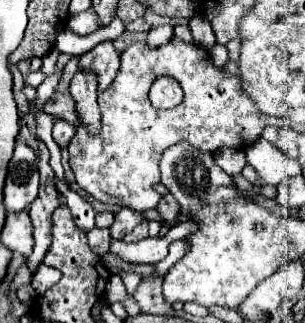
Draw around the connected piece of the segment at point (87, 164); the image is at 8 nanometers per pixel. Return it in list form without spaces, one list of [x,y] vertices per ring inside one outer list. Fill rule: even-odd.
[[[174,37],[168,45],[162,45],[162,47],[156,47],[156,49],[148,47],[146,43],[132,43],[120,55],[120,69],[116,73],[116,79],[112,81],[112,85],[104,93],[98,95],[98,107],[100,107],[100,113],[102,113],[100,135],[92,137],[92,135],[86,133],[84,127],[80,127],[76,131],[76,135],[72,137],[70,145],[68,145],[70,167],[74,171],[76,183],[90,197],[94,197],[100,203],[128,207],[128,209],[134,209],[138,213],[148,211],[148,209],[156,209],[156,205],[162,197],[154,191],[154,185],[160,183],[158,161],[160,161],[160,153],[166,147],[186,139],[204,153],[212,153],[220,147],[246,149],[248,145],[252,145],[260,137],[260,133],[266,127],[286,125],[286,121],[280,119],[280,117],[268,117],[268,115],[260,113],[256,109],[256,105],[248,99],[248,95],[242,91],[240,81],[236,77],[232,77],[228,71],[218,71],[212,65],[212,59],[210,59],[206,49],[202,49],[200,45],[184,43],[178,37]],[[158,75],[160,77],[162,75],[172,77],[180,83],[180,87],[184,91],[184,101],[178,107],[174,107],[174,109],[154,109],[150,105],[148,89]]]

